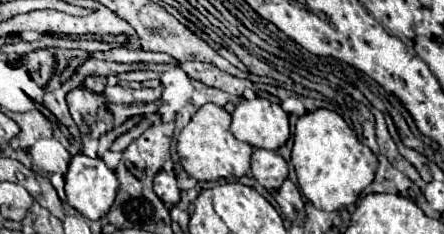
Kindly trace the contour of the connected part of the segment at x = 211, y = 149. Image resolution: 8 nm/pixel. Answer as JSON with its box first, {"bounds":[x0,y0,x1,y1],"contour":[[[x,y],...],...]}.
{"bounds":[177,104,253,182],"contour":[[[215,104],[201,106],[191,122],[181,130],[177,138],[177,152],[181,158],[181,164],[189,176],[195,180],[215,182],[215,180],[227,180],[227,178],[241,178],[251,168],[251,154],[253,146],[247,142],[239,142],[231,130],[231,114]]]}

